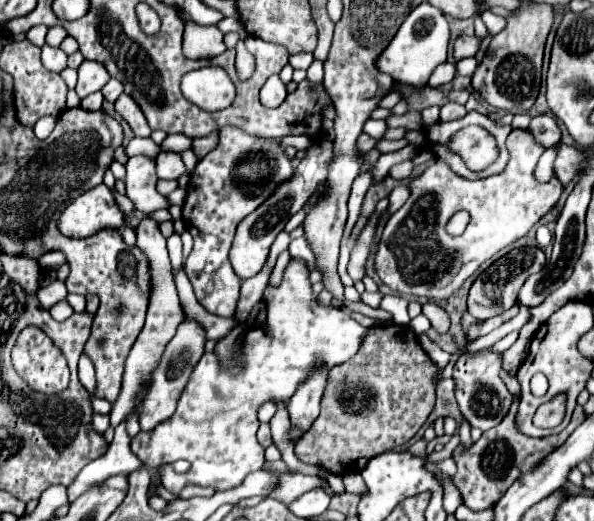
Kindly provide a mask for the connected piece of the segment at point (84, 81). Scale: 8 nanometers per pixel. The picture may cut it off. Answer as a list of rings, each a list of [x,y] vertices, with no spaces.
[[[84,60],[82,66],[78,68],[78,84],[76,84],[76,94],[80,98],[86,98],[92,92],[102,90],[102,86],[110,80],[108,70],[94,62],[94,60]]]

